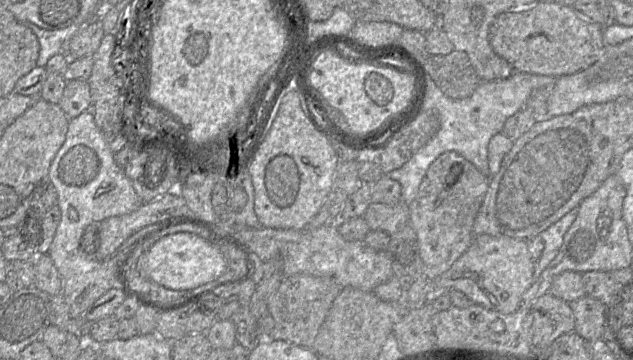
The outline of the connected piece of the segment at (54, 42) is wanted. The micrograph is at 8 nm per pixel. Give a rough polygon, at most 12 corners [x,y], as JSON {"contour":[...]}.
{"contour":[[30,22],[40,49],[37,67],[65,52],[68,41],[83,27],[46,30]]}

